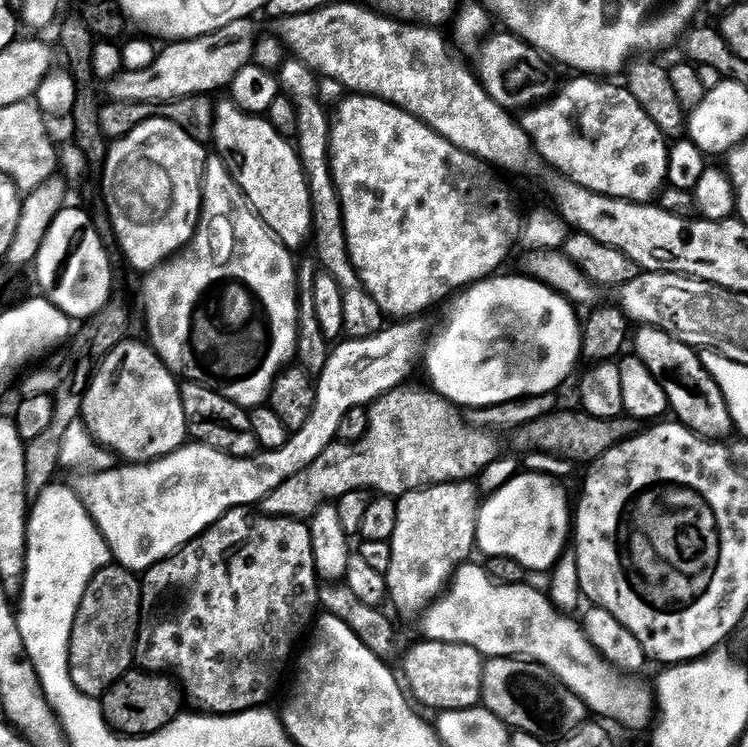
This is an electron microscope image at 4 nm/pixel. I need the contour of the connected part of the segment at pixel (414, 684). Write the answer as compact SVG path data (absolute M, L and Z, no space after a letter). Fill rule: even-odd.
M424 640L419 643L404 656L402 680L411 699L417 705L425 704L428 708L436 708L437 713L477 707L481 703L485 657L474 650L474 646L465 644L447 644L441 640Z

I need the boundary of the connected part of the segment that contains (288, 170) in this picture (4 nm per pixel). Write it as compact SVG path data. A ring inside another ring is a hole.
M230 98L216 104L212 138L215 151L228 165L249 206L259 214L265 226L290 250L297 250L307 240L309 243L314 232L312 195L295 143L268 118L243 112Z

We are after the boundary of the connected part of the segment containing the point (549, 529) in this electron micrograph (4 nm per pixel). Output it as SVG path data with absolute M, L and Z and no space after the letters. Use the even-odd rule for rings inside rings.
M536 472L530 473L529 476L524 475L517 474L513 480L506 482L506 486L491 493L481 503L476 527L476 546L481 553L485 552L485 557L514 558L514 562L518 562L529 573L547 573L556 566L560 556L569 547L570 533L574 528L574 512L570 504L568 508L568 496L558 481L551 480L548 476L539 476Z

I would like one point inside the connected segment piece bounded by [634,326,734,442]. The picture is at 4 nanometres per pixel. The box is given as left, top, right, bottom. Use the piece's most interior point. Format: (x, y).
(697, 401)

